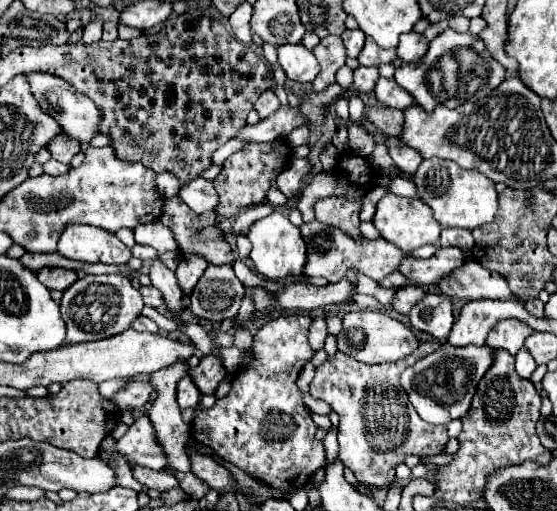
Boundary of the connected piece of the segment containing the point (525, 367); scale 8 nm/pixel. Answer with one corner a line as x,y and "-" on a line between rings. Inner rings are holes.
522,349
518,355
516,355
516,373
522,377
522,379
530,379
532,373
536,369
536,361
530,359
530,355
526,353
526,349

